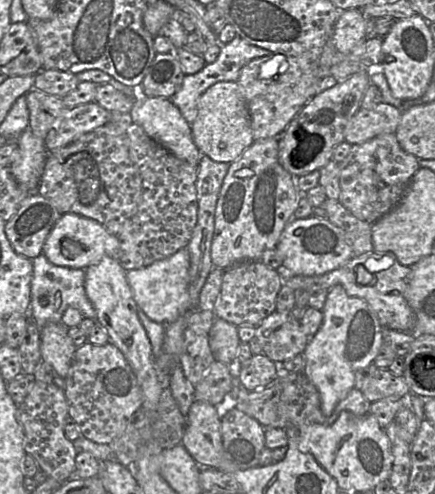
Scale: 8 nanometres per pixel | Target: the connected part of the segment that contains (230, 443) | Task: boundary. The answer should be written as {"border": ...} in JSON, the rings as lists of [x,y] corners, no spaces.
{"border":[[[237,407],[221,418],[221,436],[225,458],[237,469],[258,466],[265,447],[265,427]]]}

